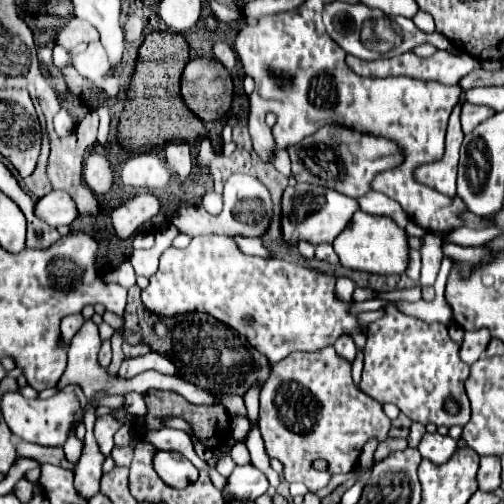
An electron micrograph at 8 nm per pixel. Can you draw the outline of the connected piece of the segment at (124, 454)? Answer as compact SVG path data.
M114 447L110 457L114 460L118 467L129 467L133 459L133 447Z

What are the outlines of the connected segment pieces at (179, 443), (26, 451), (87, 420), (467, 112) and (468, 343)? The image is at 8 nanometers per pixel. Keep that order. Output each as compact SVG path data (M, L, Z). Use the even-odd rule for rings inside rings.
M158 429L158 431L146 431L144 439L148 443L152 443L156 449L164 449L164 451L178 451L184 457L188 457L198 469L204 469L206 463L194 453L192 441L188 439L188 435L184 431L176 431L176 429Z
M20 439L14 441L14 447L16 447L16 455L18 457L34 459L34 461L38 461L38 465L42 465L42 463L54 463L54 465L62 465L62 467L74 469L74 465L66 463L62 447L42 447L42 445L26 443L26 441L20 441Z
M90 408L84 415L84 425L86 428L84 451L82 457L76 463L76 489L84 497L92 497L100 491L100 477L102 477L102 463L104 455L98 451L98 443L94 439L94 421L96 421L96 408Z
M464 105L464 115L462 115L462 129L464 133L470 133L478 123L482 123L484 119L492 117L494 109L486 107L486 105Z
M478 329L478 331L466 331L464 341L460 345L460 359L468 365L478 361L490 341L490 331Z

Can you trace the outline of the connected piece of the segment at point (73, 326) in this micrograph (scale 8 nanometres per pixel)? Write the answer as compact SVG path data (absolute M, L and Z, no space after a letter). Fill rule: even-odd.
M80 313L68 315L68 317L62 319L62 337L64 337L68 343L70 343L70 339L72 339L74 331L78 331L78 327L82 325L82 321L84 321L84 317L82 317Z

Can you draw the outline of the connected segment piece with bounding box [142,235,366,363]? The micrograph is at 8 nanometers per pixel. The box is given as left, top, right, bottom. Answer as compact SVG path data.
M198 235L190 241L186 249L170 247L162 253L158 271L150 277L150 285L142 291L144 305L156 315L174 315L188 311L204 311L226 321L240 335L248 339L252 347L268 357L270 363L284 359L294 351L316 351L328 345L334 345L338 335L350 333L358 349L366 343L366 327L358 327L356 317L348 315L348 305L340 303L334 297L336 279L314 269L306 269L296 263L286 263L280 259L264 259L254 255L244 255L238 245L224 235Z

